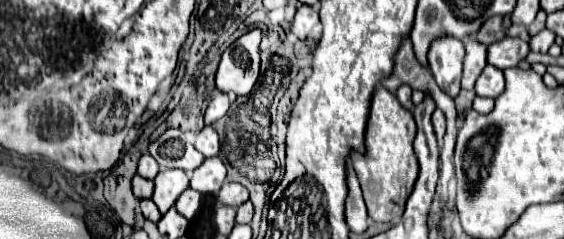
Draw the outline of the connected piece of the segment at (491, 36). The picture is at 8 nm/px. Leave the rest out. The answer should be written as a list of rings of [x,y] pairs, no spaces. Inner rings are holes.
[[[493,16],[493,18],[485,20],[485,22],[483,22],[483,26],[477,30],[475,38],[477,38],[477,42],[487,44],[487,46],[489,46],[489,44],[493,44],[493,42],[497,42],[497,40],[501,40],[501,38],[503,38],[501,16]]]

